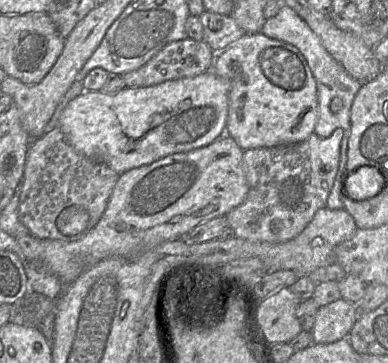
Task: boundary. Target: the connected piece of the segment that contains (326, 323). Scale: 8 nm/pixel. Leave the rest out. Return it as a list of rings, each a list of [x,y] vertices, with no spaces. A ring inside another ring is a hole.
[[[342,298],[320,307],[310,331],[314,343],[328,344],[348,338],[358,317],[357,306]]]

